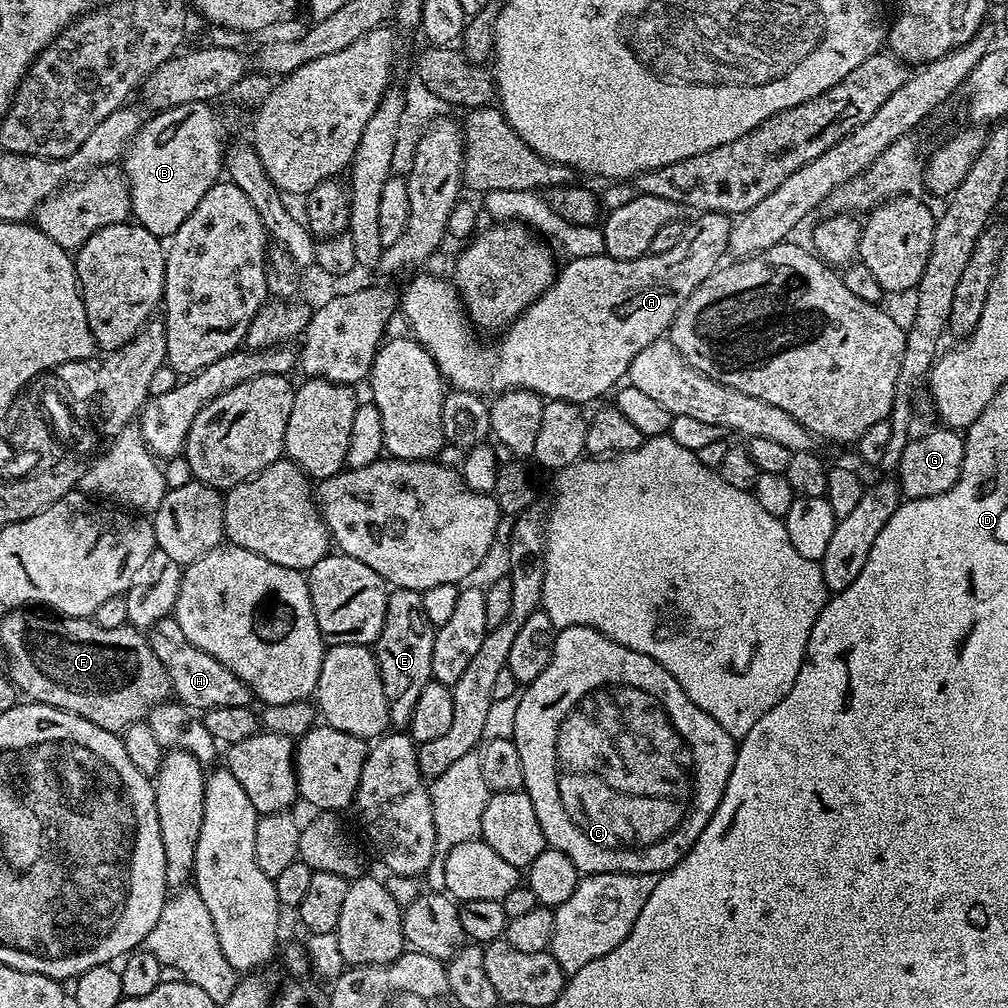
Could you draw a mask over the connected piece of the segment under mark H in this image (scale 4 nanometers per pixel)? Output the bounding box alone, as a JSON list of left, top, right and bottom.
[146,615,253,710]

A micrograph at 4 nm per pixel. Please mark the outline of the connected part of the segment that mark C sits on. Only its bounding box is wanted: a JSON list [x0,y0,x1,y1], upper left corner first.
[511,626,738,874]

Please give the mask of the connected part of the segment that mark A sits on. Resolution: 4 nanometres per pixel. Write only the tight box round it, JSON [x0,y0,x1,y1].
[398,212,732,406]

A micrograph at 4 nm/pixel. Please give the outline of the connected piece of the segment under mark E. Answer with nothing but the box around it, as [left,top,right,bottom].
[374,588,435,729]

